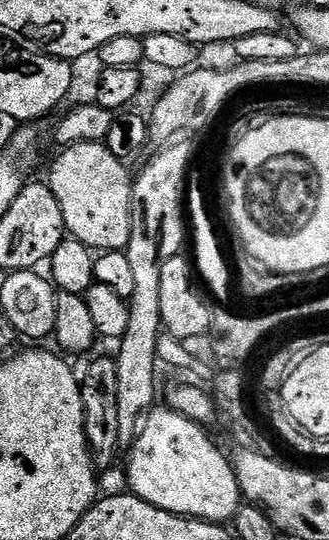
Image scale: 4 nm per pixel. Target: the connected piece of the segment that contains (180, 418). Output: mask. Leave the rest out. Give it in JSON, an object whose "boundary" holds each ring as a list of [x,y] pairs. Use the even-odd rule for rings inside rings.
{"boundary":[[[168,408],[150,410],[137,437],[131,443],[133,451],[129,454],[128,489],[138,498],[147,500],[147,504],[155,504],[167,512],[175,512],[188,518],[202,518],[208,522],[228,523],[243,505],[243,495],[232,461],[205,433],[206,427],[187,420],[187,416],[179,412]]]}

